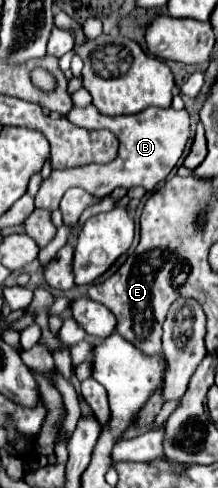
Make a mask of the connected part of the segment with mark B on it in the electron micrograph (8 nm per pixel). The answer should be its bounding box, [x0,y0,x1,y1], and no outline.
[36,105,190,211]

